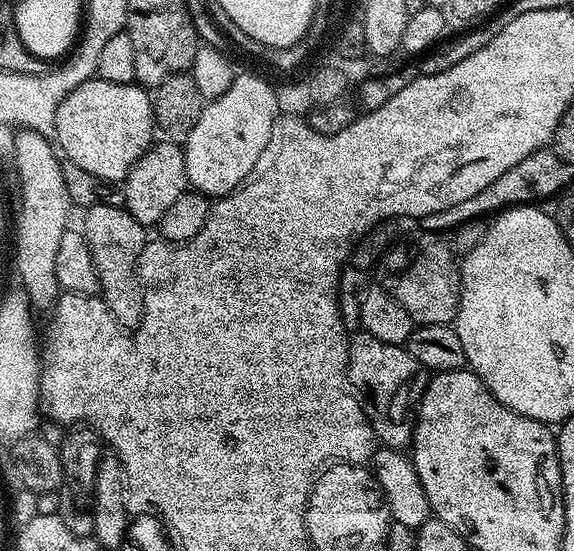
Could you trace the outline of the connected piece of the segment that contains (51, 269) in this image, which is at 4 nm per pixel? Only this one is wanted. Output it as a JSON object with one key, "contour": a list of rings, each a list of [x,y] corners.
{"contour":[[[43,131],[37,136],[20,136],[20,176],[23,177],[24,220],[20,220],[20,272],[24,272],[28,301],[36,300],[46,309],[55,305],[62,289],[56,277],[58,246],[62,234],[69,231],[66,182],[62,182],[62,160],[53,141]]]}

